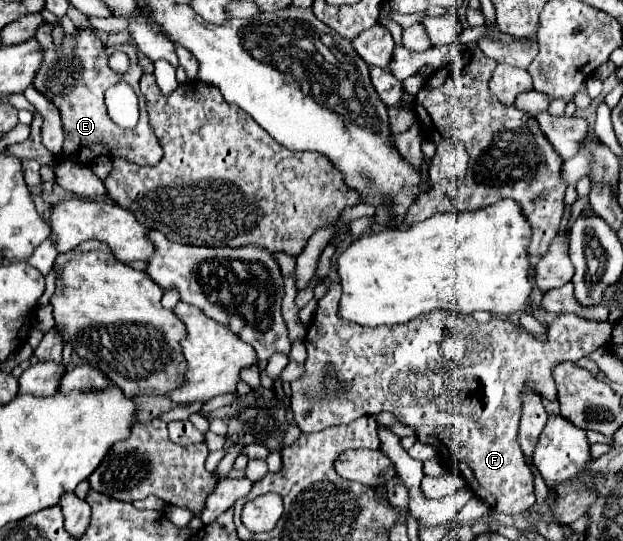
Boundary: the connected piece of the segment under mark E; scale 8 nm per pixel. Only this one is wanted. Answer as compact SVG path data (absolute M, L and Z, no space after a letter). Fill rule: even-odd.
M51 24L41 26L41 30L37 30L35 38L41 42L41 48L45 50L45 62L43 62L41 70L37 72L33 86L41 94L51 98L61 112L61 120L63 120L63 128L65 128L63 158L75 160L77 164L85 164L85 166L93 164L91 160L95 160L99 156L109 156L109 158L123 156L131 162L137 162L139 166L157 164L163 154L161 154L159 140L157 140L157 136L153 136L153 130L149 126L145 96L139 90L139 78L141 78L143 70L137 66L137 50L131 44L117 44L113 48L107 48L105 44L101 44L101 40L91 30L83 30L75 38L65 36L63 46L55 48L51 42ZM115 50L121 50L129 56L129 70L125 74L117 74L109 68L109 56ZM121 80L127 82L139 98L141 116L139 116L137 126L131 130L117 126L109 118L109 112L105 106L107 86L113 86Z

